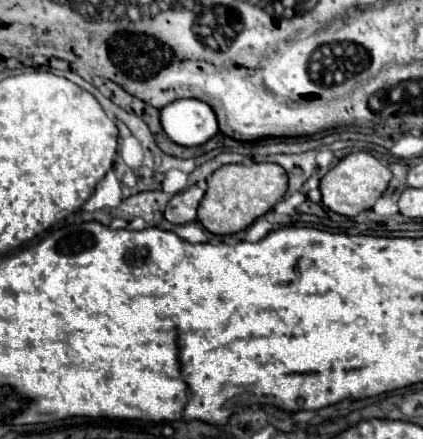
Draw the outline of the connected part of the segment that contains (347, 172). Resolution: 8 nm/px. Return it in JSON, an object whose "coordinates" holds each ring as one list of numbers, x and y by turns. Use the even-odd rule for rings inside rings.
{"coordinates":[[354,152,342,158,332,170,326,172,326,176,320,180,320,192,322,204,344,216,356,216,364,210,370,210,374,202,384,194,388,188,388,182,392,178,392,172,388,166,384,166,380,160,376,160,368,152]]}

